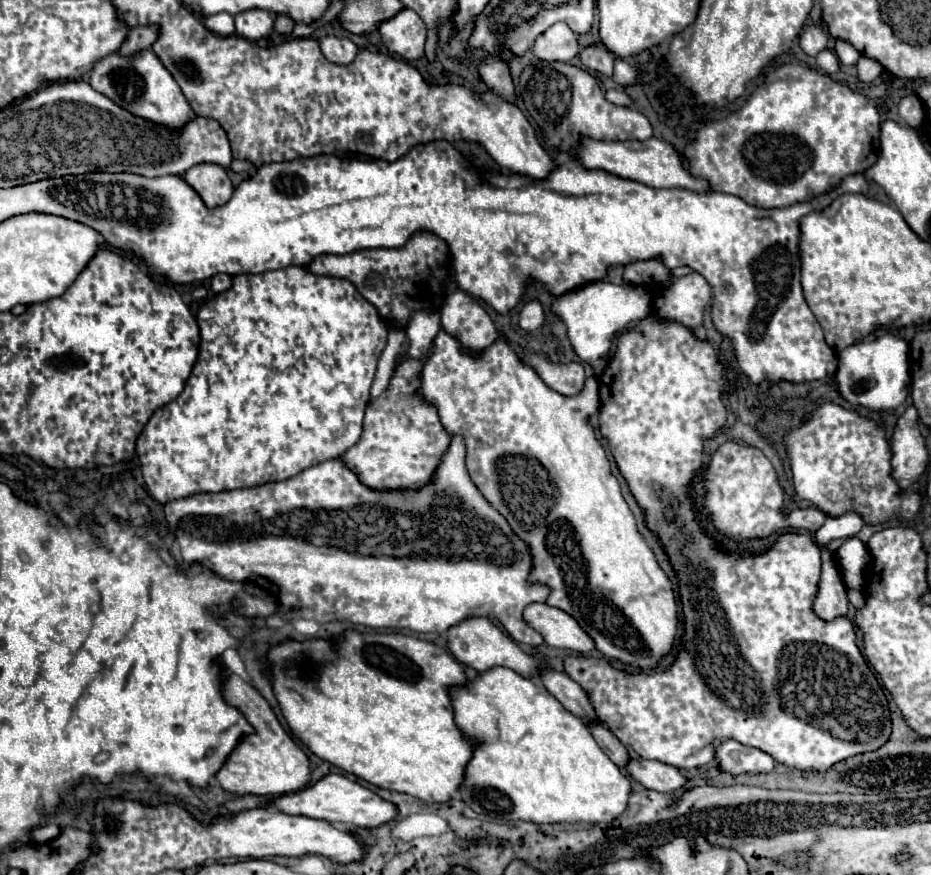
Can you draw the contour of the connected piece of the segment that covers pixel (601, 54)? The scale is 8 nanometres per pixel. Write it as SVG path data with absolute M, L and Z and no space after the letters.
M586 47L580 51L580 61L584 67L604 73L604 75L612 75L612 65L614 65L614 55L606 49L606 47Z

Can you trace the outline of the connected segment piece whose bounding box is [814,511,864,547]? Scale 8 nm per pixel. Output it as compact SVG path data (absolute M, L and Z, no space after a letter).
M842 513L840 517L826 517L824 525L814 533L820 547L828 545L834 539L854 537L864 527L864 519L858 513Z

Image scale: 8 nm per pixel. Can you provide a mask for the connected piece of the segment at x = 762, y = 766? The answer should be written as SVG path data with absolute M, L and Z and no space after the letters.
M734 739L724 741L718 747L716 757L720 761L720 769L728 771L732 775L738 775L738 773L768 773L776 765L772 755L768 755L768 753L756 749L756 747L742 745Z

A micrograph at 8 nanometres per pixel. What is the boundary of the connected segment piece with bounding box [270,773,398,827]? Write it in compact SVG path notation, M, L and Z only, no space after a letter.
M330 773L324 775L314 785L308 785L296 793L286 793L276 797L270 805L276 809L288 813L288 815L306 815L312 819L328 819L330 823L350 823L354 827L378 827L382 823L388 823L396 817L396 807L382 797L378 797L374 791L362 787L356 781L350 781L344 775Z

